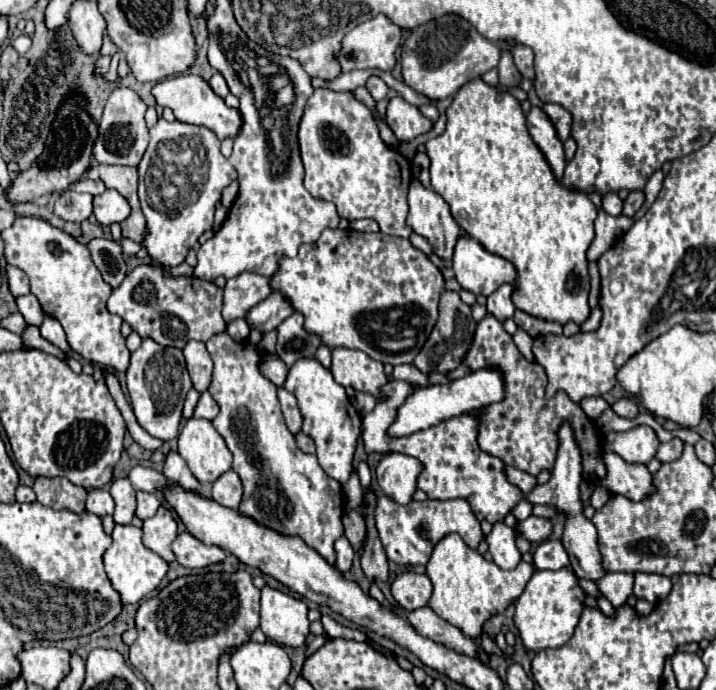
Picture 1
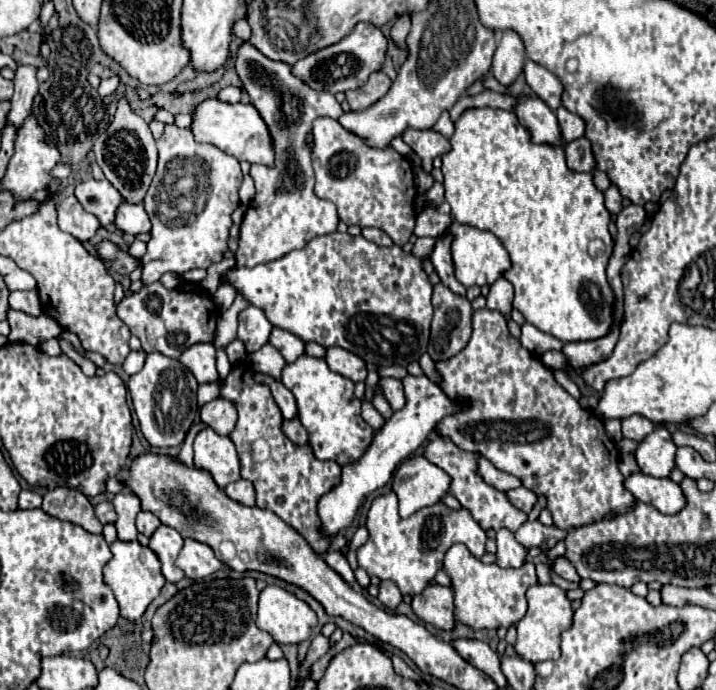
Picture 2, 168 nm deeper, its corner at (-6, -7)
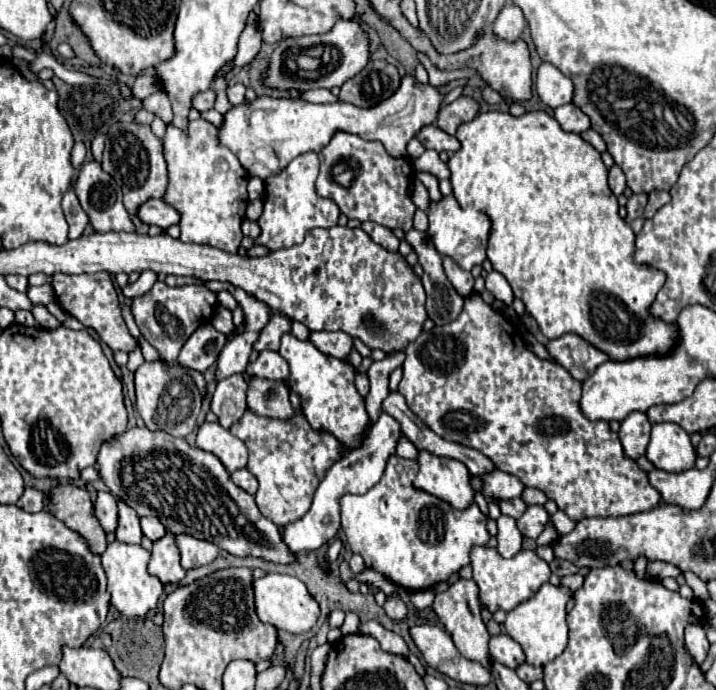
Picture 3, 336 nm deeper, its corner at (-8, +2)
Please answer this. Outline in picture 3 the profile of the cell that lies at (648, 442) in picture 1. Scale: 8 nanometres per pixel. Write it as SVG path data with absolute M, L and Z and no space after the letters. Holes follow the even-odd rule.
M675 422L653 424L651 440L649 440L645 456L655 468L665 472L689 470L693 468L697 458L691 446L689 434Z

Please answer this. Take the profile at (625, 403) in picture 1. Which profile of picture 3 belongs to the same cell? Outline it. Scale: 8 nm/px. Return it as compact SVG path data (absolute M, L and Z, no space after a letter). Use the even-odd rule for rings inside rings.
M631 412L619 428L619 440L623 444L625 456L639 458L645 454L645 448L649 444L651 434L651 422L645 412Z

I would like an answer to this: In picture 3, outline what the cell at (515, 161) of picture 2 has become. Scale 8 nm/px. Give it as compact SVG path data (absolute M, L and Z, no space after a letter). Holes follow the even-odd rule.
M489 110L489 112L479 112L471 122L465 122L457 128L457 140L461 142L461 148L449 158L447 166L451 170L451 186L453 186L453 196L455 200L461 204L461 208L475 208L485 212L491 222L493 222L493 230L489 236L489 246L487 246L487 258L493 264L493 270L501 272L507 282L513 288L515 298L525 302L527 312L537 320L541 332L547 338L559 338L567 332L577 334L581 338L585 338L589 344L593 344L595 348L603 350L605 354L609 354L609 358L613 360L629 360L633 356L647 356L647 354L665 354L669 352L669 348L673 348L673 344L677 342L677 328L669 326L661 320L653 320L653 316L647 314L649 304L655 300L657 292L663 288L665 284L665 274L661 270L649 268L649 266L641 266L633 262L633 250L635 250L635 234L631 230L631 226L625 224L625 220L619 216L619 204L617 198L613 196L613 192L607 186L607 168L601 160L601 154L587 144L579 134L575 132L567 132L561 128L561 124L557 124L557 120L553 116L549 116L547 112L525 112L523 116L511 116L509 112L501 112L501 110Z

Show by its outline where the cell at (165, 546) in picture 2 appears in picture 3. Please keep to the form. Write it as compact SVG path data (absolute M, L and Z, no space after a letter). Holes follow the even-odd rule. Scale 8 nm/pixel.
M167 530L165 536L153 542L149 572L157 576L163 584L179 582L185 576L185 568L181 568L179 564L179 548L173 532Z

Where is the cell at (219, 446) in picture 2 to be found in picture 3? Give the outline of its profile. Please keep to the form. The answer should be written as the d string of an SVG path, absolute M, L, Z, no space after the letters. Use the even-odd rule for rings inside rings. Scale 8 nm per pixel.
M205 422L197 430L197 448L215 454L227 472L235 472L247 466L247 448L245 444L233 436L229 430L221 428L217 422Z

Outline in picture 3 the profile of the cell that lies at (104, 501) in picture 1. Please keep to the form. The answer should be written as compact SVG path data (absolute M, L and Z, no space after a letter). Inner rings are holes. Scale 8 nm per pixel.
M99 492L95 508L105 532L113 532L117 528L117 498L111 492Z

